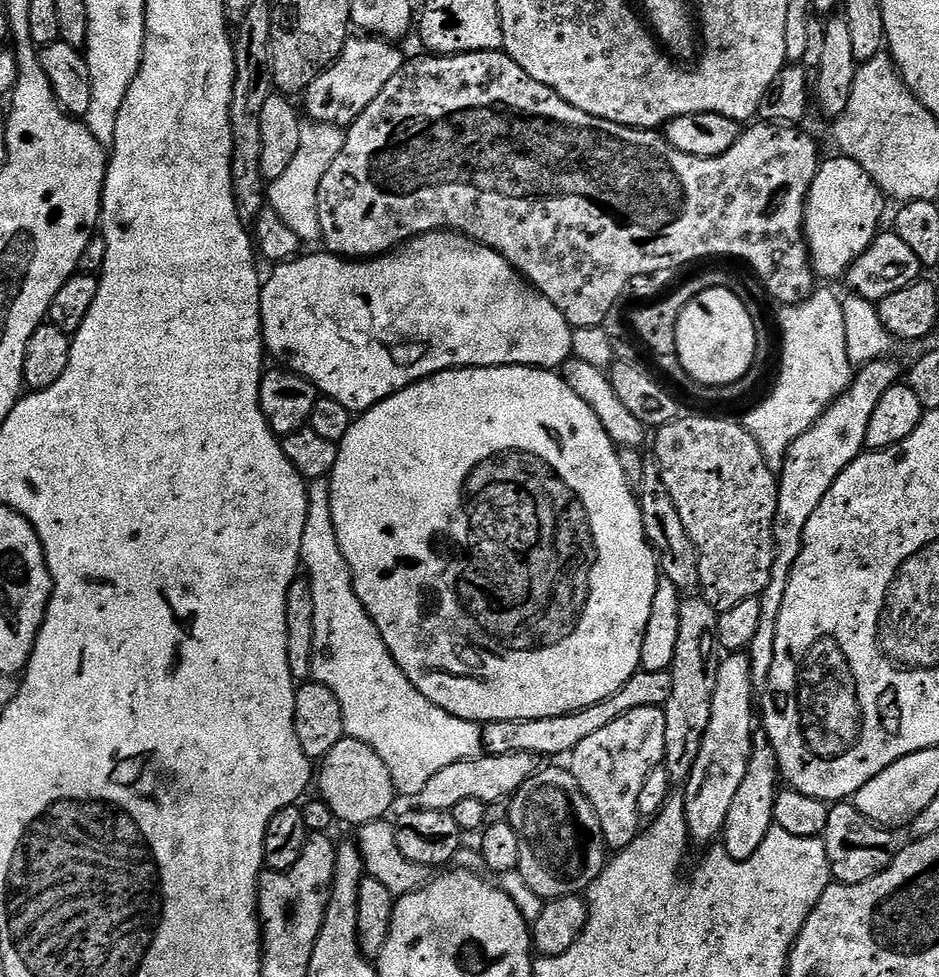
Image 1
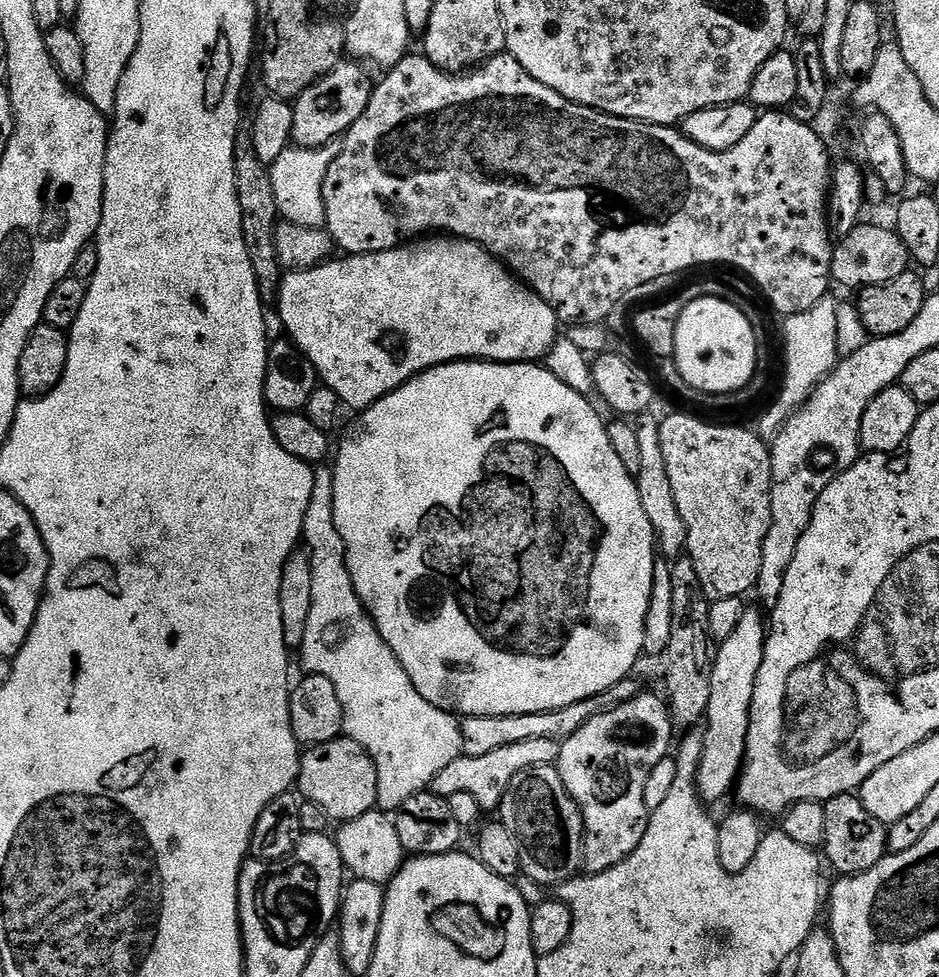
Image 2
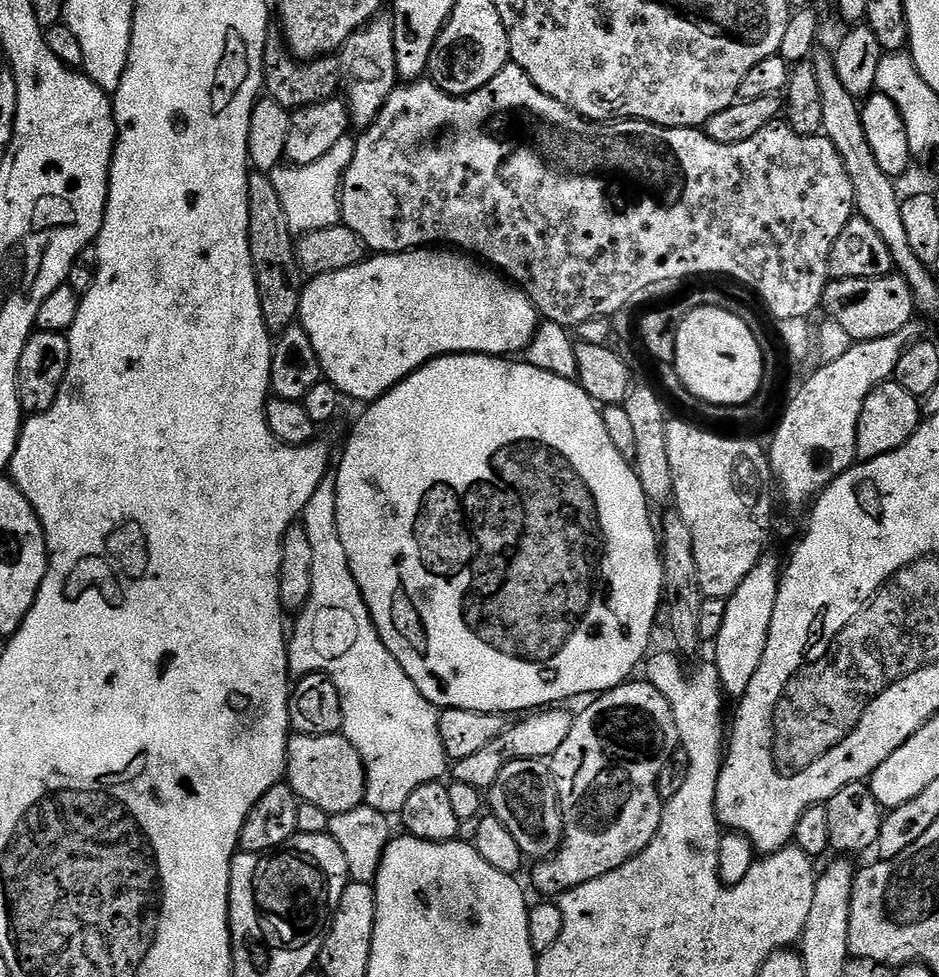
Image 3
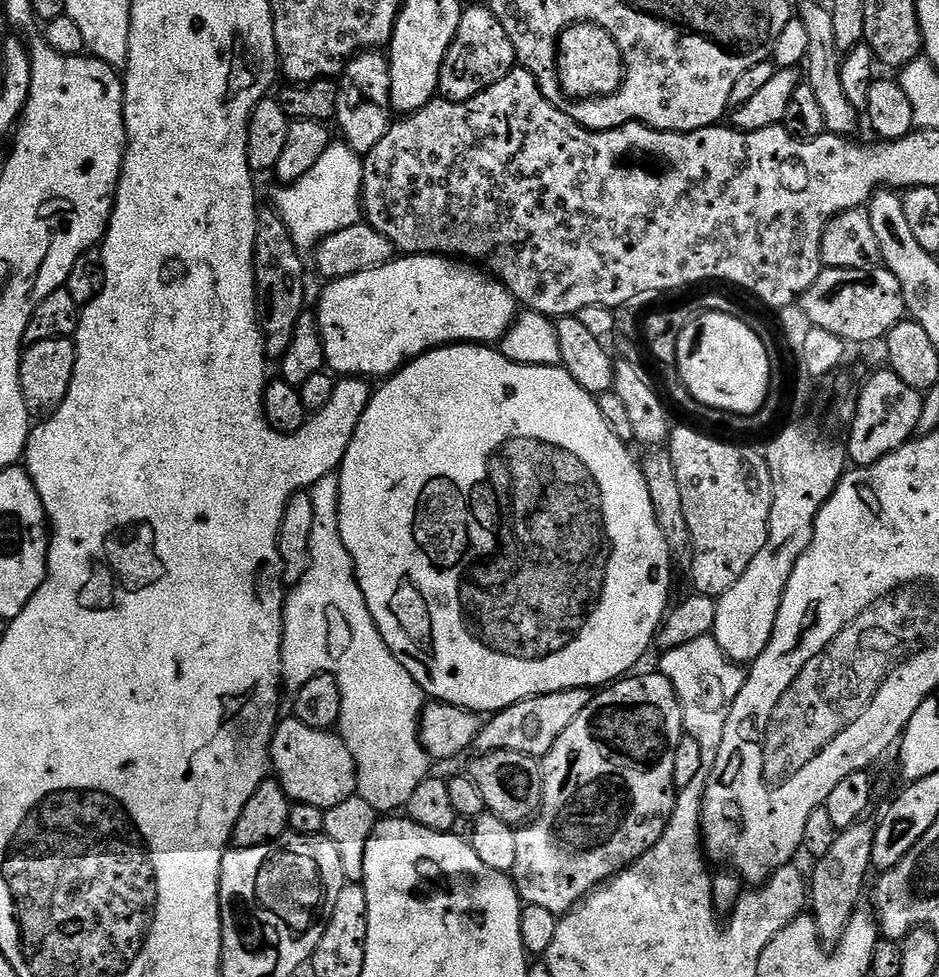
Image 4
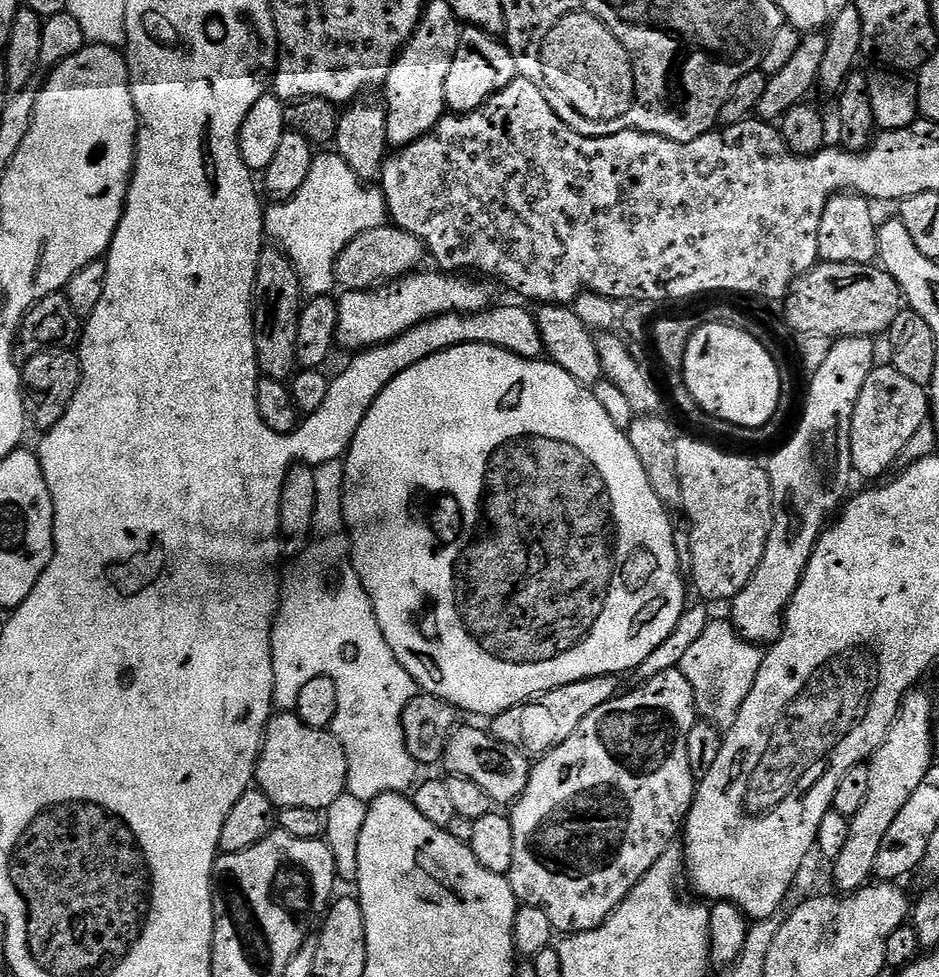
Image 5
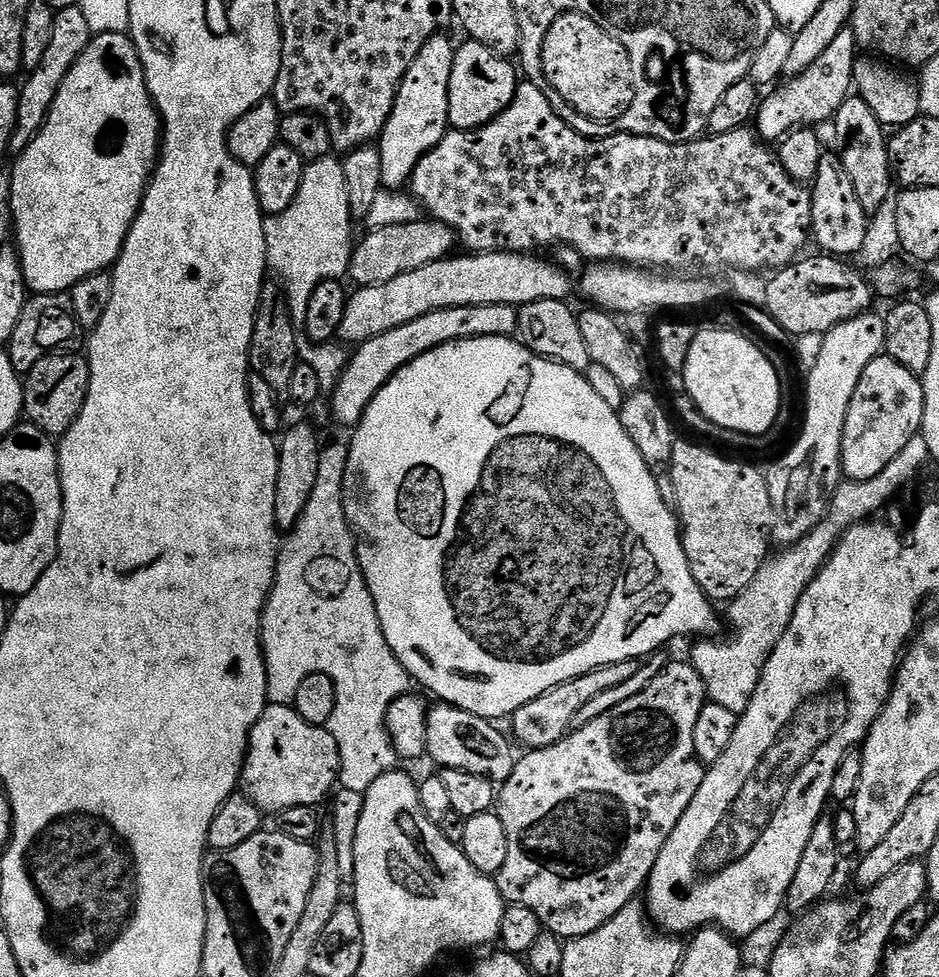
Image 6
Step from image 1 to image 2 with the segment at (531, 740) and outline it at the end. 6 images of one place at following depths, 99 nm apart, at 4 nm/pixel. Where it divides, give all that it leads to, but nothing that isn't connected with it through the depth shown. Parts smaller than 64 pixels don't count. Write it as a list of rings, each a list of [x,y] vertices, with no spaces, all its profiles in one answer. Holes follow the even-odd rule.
[[[629,678],[619,680],[613,688],[607,688],[600,696],[592,696],[582,702],[570,702],[570,706],[562,706],[558,710],[538,714],[510,714],[509,716],[465,716],[460,720],[460,729],[464,739],[464,755],[490,754],[490,750],[498,750],[501,746],[510,746],[514,742],[524,742],[530,738],[556,740],[573,736],[599,712],[633,703],[639,697],[636,696],[639,692],[639,682],[635,678]]]

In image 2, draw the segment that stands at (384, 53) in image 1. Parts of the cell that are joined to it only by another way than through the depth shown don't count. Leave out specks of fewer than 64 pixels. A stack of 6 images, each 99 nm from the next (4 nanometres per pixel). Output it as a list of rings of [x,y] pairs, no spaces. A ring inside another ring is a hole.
[[[341,62],[339,66],[326,78],[322,78],[310,90],[306,90],[302,95],[297,96],[292,104],[294,114],[294,130],[292,131],[292,144],[297,148],[327,148],[333,142],[339,141],[344,133],[362,118],[366,106],[372,101],[373,81],[368,81],[368,76],[363,72],[361,65],[356,62]]]

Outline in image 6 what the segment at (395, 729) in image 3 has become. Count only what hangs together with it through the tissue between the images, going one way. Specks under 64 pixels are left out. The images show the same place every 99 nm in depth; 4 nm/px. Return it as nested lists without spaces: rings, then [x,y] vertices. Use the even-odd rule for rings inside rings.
[[[332,444],[323,449],[318,458],[318,478],[310,493],[310,502],[287,533],[276,563],[276,581],[260,618],[260,643],[264,649],[264,665],[268,679],[269,704],[291,705],[302,678],[315,672],[326,674],[336,687],[334,714],[327,724],[328,732],[338,742],[340,751],[340,788],[368,792],[382,774],[397,767],[398,757],[386,730],[386,710],[394,698],[409,695],[408,671],[398,662],[394,650],[382,634],[378,610],[356,557],[356,537],[344,509],[344,479],[348,469],[348,444]]]

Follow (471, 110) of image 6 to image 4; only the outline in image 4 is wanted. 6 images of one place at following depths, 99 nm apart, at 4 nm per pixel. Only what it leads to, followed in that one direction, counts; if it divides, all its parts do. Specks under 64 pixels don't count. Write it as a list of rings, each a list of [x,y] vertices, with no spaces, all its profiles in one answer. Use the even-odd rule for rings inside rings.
[[[464,8],[462,22],[458,22],[458,30],[440,71],[439,95],[445,100],[463,102],[474,98],[482,90],[494,86],[506,74],[517,67],[514,46],[502,30],[502,22],[492,13],[491,8]]]

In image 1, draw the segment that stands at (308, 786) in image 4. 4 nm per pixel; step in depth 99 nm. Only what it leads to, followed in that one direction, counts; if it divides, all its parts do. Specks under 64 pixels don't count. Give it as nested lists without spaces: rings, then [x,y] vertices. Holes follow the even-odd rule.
[[[346,738],[330,750],[318,764],[318,784],[320,780],[319,799],[330,806],[333,817],[344,824],[369,824],[375,820],[383,820],[389,814],[392,803],[398,800],[394,782],[390,778],[390,770],[386,770],[386,762],[374,754],[366,742]]]

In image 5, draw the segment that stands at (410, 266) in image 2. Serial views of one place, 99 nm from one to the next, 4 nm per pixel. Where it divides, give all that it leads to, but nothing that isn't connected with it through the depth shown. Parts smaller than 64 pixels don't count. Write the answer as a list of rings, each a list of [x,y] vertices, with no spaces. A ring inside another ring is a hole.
[[[417,270],[398,280],[385,282],[379,286],[365,288],[362,292],[345,291],[344,297],[338,300],[338,326],[336,327],[336,343],[342,349],[363,350],[376,344],[384,344],[387,340],[398,338],[406,330],[418,326],[423,320],[433,320],[447,312],[483,312],[493,303],[492,292],[484,284],[476,280],[463,280],[463,275],[449,274],[443,270],[424,272]]]

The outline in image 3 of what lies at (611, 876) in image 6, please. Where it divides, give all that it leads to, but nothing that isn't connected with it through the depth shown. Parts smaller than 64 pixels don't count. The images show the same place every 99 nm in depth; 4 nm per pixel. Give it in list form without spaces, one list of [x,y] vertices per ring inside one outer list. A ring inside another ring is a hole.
[[[639,679],[625,682],[618,685],[617,688],[611,688],[610,691],[597,695],[591,701],[593,704],[589,708],[581,710],[580,716],[578,712],[578,715],[572,721],[570,734],[566,734],[566,742],[562,742],[562,746],[558,746],[556,753],[550,757],[552,781],[556,787],[556,800],[560,804],[560,816],[564,819],[564,838],[555,853],[539,861],[535,865],[536,869],[532,872],[532,884],[544,895],[541,897],[559,897],[560,893],[569,892],[574,886],[582,886],[586,882],[594,882],[594,878],[602,878],[602,874],[610,874],[610,870],[618,870],[618,866],[630,862],[642,850],[646,850],[646,846],[650,846],[654,834],[658,834],[660,823],[662,822],[662,814],[664,813],[664,800],[660,797],[657,783],[659,782],[659,774],[661,774],[662,768],[666,766],[673,752],[677,751],[678,730],[674,726],[674,714],[670,710],[670,702],[666,702],[663,694],[652,684],[648,683],[647,679]]]

